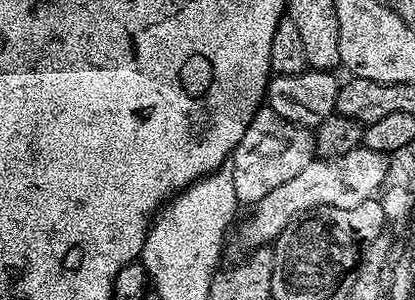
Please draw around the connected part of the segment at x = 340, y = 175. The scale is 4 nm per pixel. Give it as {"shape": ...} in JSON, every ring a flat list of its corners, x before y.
{"shape":[[362,146,349,150,349,154,341,154,341,158,311,160,305,170,300,170,290,182,284,182,265,194,265,198,250,209,251,217,243,224,250,247,257,249,270,245,287,224,316,208,341,206,341,210,349,210,361,206,361,202,376,199,380,195,379,187,384,187,387,179,387,161,384,153]]}

